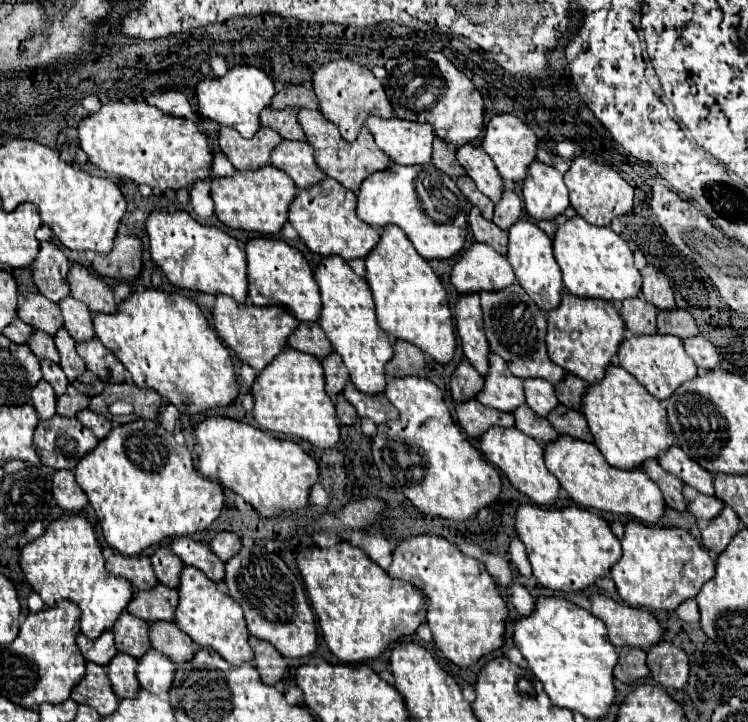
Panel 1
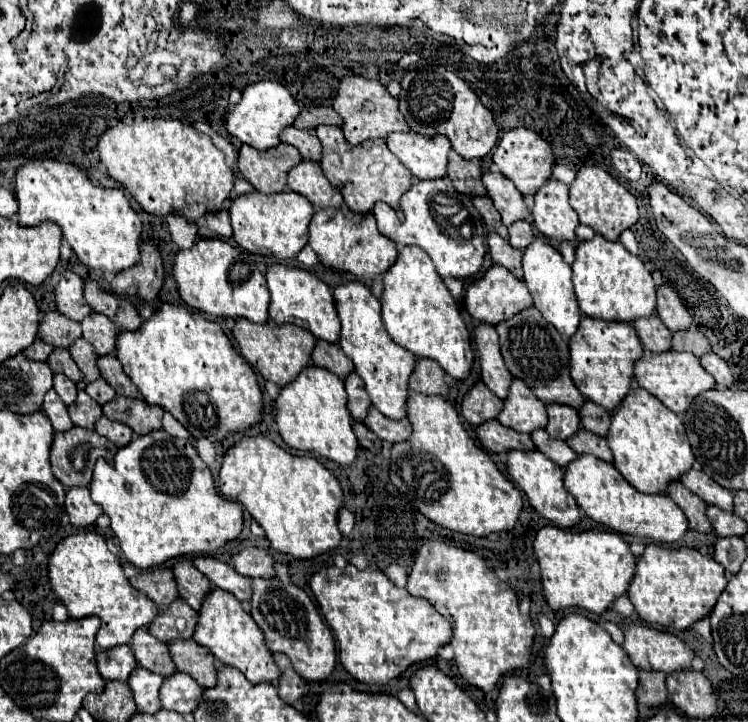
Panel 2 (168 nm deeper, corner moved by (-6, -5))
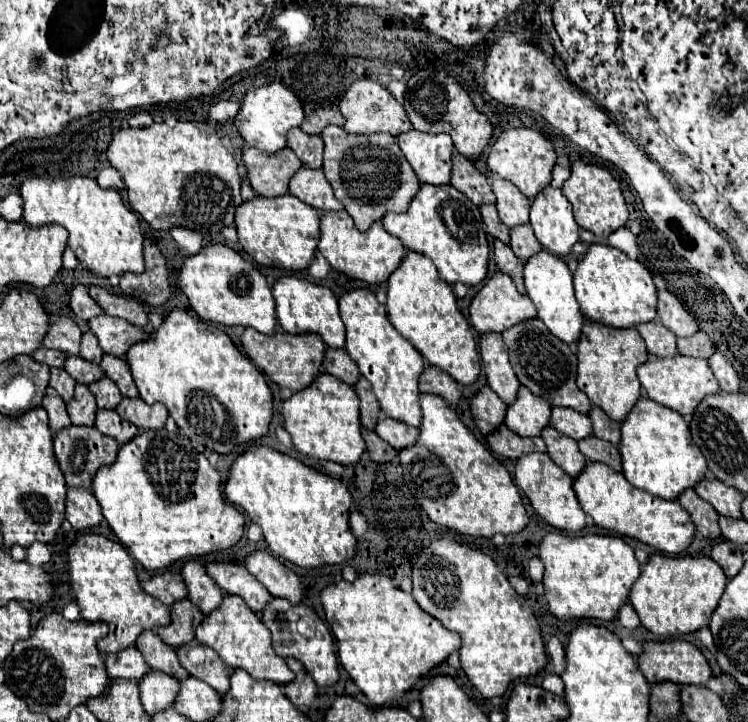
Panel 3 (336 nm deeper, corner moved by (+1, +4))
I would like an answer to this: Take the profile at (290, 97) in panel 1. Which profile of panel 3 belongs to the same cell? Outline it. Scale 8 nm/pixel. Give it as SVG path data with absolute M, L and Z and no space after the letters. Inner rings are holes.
M319 108L319 110L313 110L311 114L307 114L307 116L303 118L301 130L307 132L307 134L321 134L321 130L323 130L327 124L343 126L343 124L345 124L343 114L341 114L339 110L331 110L331 108Z

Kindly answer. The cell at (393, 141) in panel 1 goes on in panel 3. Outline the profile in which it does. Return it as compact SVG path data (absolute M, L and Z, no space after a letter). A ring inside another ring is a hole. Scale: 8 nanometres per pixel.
M411 130L399 134L395 140L421 182L427 184L449 182L451 154L453 154L451 136Z

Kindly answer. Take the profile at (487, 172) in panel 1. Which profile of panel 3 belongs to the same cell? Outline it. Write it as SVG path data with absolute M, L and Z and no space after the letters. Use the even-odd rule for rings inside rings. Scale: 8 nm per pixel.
M503 178L491 180L491 188L493 188L493 194L497 196L499 218L503 220L505 226L513 228L517 224L529 222L531 200L527 200L527 196L523 196L509 180L503 180Z

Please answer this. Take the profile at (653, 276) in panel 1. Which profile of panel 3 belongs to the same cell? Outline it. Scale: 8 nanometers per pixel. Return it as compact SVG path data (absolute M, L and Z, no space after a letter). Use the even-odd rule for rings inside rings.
M659 290L657 298L659 298L657 300L657 318L675 336L685 338L699 330L695 318L683 308L683 304L679 302L675 294L671 294L669 290Z

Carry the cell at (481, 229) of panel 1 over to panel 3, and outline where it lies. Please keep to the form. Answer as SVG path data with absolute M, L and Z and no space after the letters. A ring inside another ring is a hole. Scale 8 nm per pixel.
M495 240L495 242L493 242L493 256L495 256L497 268L513 278L513 282L515 282L515 286L517 286L519 292L525 292L523 274L521 274L523 262L513 254L513 250L511 250L507 244L503 244L501 240Z

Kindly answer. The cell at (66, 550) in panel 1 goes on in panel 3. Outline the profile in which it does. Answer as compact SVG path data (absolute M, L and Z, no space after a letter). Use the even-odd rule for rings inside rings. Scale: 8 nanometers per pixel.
M81 534L67 548L67 574L81 618L91 622L101 620L109 626L109 634L97 642L97 648L103 654L133 646L143 630L169 624L169 606L161 604L153 596L147 596L147 592L139 588L135 562L119 542L101 534Z

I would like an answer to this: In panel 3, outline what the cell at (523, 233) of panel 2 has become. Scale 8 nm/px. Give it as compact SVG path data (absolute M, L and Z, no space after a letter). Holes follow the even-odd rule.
M521 224L521 226L511 228L509 246L515 252L515 256L519 256L521 260L527 260L529 256L541 250L539 240L535 240L535 234L531 232L531 224Z

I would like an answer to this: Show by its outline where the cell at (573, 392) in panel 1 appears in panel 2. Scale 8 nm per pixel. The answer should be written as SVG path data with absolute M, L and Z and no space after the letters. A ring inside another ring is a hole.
M586 401L586 405L578 411L582 417L582 427L598 437L606 437L610 429L610 413L600 405Z

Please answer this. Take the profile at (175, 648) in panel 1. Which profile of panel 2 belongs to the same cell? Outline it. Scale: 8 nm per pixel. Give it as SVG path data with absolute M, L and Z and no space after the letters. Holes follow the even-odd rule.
M174 641L170 647L170 655L178 667L178 671L188 673L192 679L196 679L202 687L214 687L216 685L216 673L218 663L210 649L198 645L196 641Z

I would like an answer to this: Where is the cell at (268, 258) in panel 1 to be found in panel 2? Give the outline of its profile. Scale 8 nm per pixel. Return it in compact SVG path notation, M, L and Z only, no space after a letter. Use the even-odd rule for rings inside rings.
M272 265L268 267L266 273L268 289L272 295L270 301L270 319L276 325L296 325L312 331L316 339L328 341L328 343L338 343L340 337L340 321L336 315L336 305L332 297L332 289L320 281L316 275L296 269L296 267L286 267L286 265Z

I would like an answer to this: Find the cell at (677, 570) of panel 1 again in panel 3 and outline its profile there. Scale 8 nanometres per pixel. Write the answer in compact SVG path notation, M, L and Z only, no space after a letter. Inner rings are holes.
M651 554L643 572L629 592L629 600L641 624L655 636L669 638L691 634L709 624L713 610L725 590L727 576L709 556L663 556Z

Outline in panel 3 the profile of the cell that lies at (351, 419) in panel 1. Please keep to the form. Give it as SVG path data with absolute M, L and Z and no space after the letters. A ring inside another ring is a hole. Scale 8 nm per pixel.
M363 428L361 434L363 434L363 440L367 444L367 450L369 450L373 462L391 462L397 458L397 450L391 448L385 440L381 440L373 430Z

